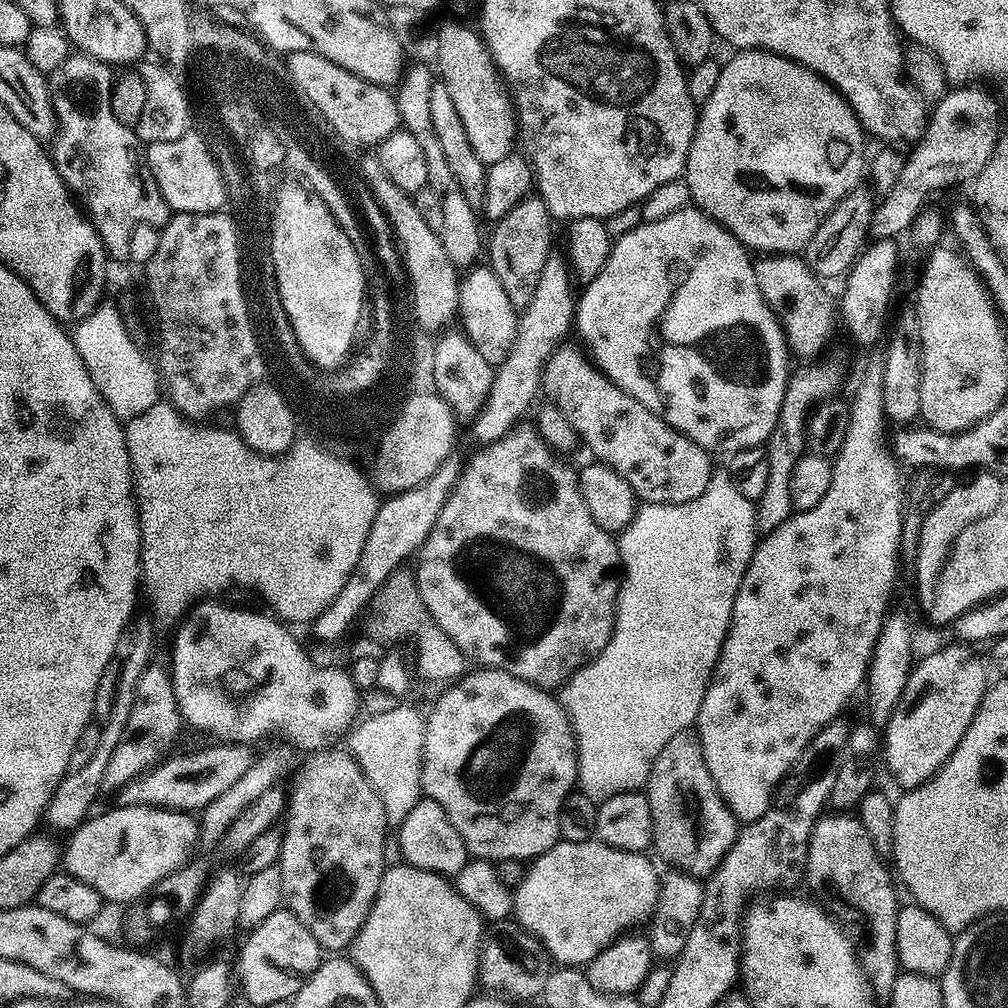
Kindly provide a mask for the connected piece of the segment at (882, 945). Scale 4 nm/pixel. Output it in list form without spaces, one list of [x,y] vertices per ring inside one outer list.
[[[831,814],[825,815],[816,823],[816,828],[812,831],[812,841],[808,843],[808,855],[806,857],[806,865],[808,864],[808,872],[816,880],[821,880],[824,884],[829,884],[846,903],[852,908],[857,908],[862,915],[868,919],[868,932],[872,935],[872,949],[869,950],[868,956],[866,952],[866,968],[870,973],[871,979],[874,981],[875,987],[880,990],[891,989],[892,985],[896,983],[896,977],[898,975],[898,961],[896,959],[896,943],[898,942],[898,918],[900,917],[900,909],[902,907],[902,901],[900,901],[900,896],[896,893],[897,881],[894,879],[893,873],[890,871],[888,873],[888,868],[884,865],[884,860],[880,855],[882,855],[881,849],[874,843],[872,836],[866,834],[866,826],[859,820],[855,815],[852,814],[840,814],[844,816],[831,816]]]

